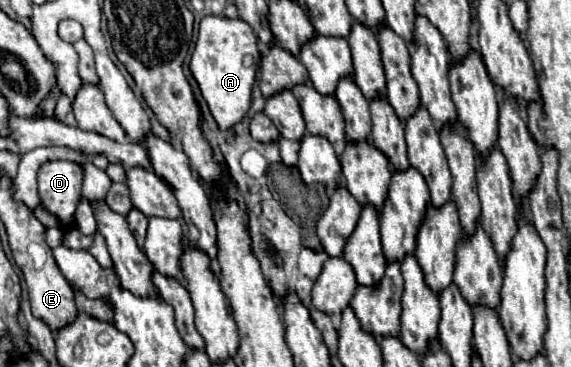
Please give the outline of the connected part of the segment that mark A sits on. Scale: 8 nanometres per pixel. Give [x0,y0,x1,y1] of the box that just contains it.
[191,17,261,131]

